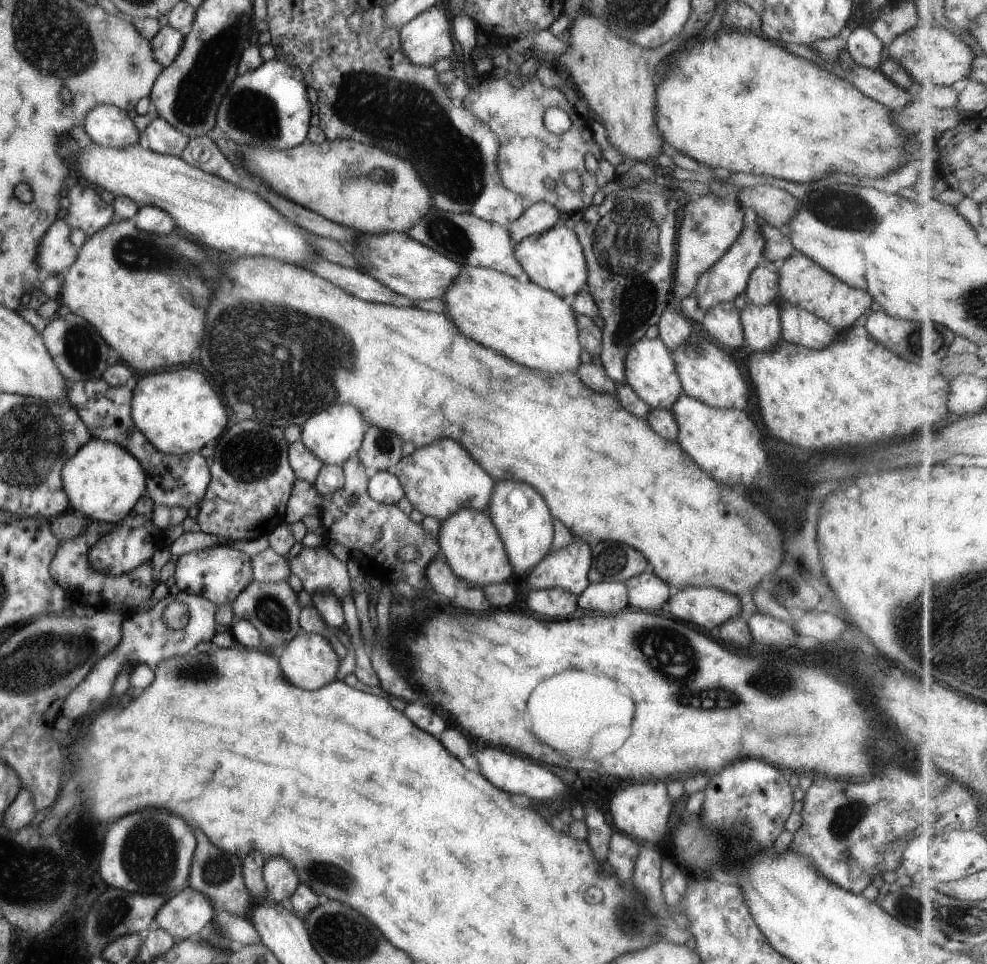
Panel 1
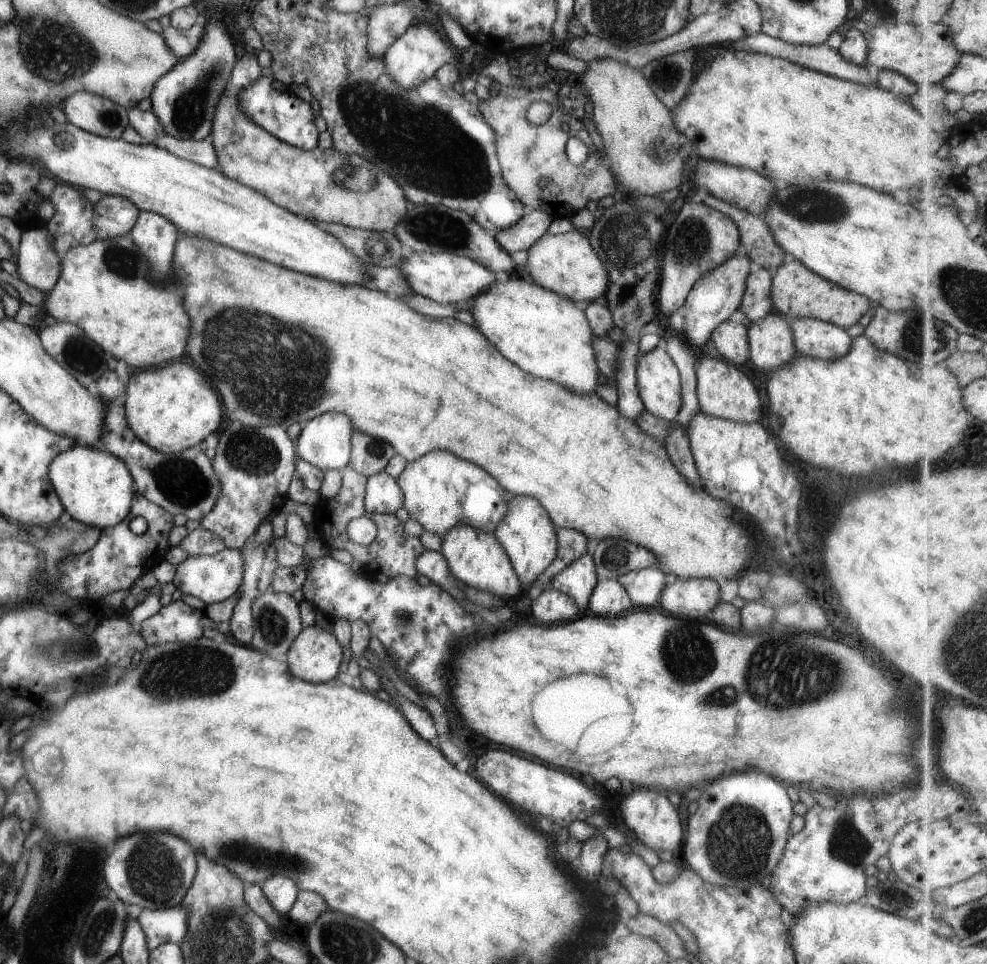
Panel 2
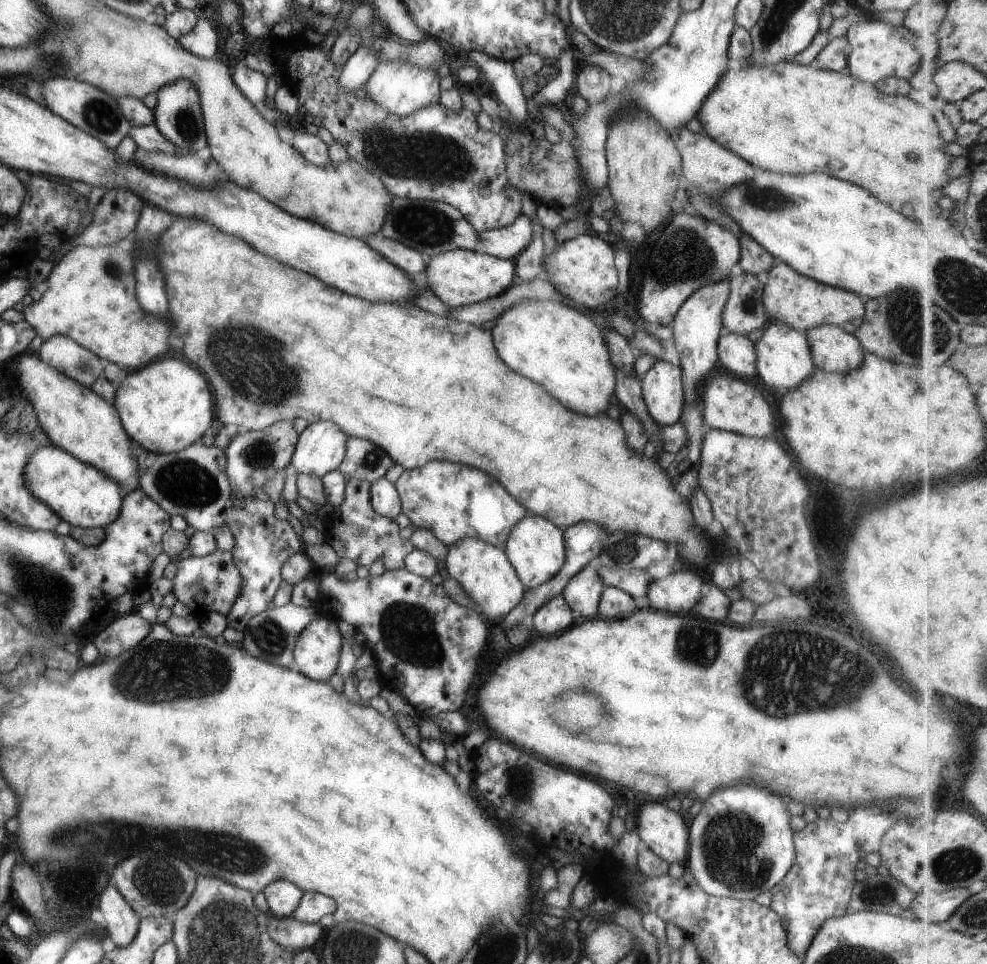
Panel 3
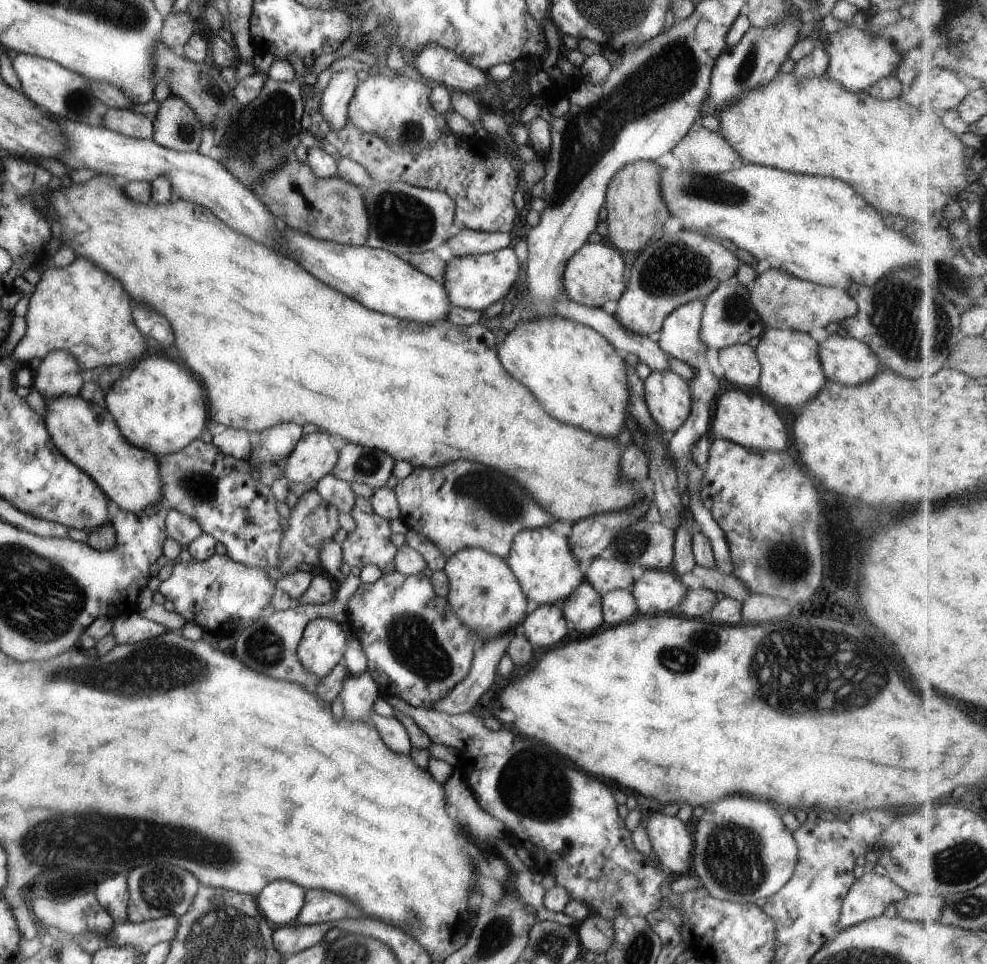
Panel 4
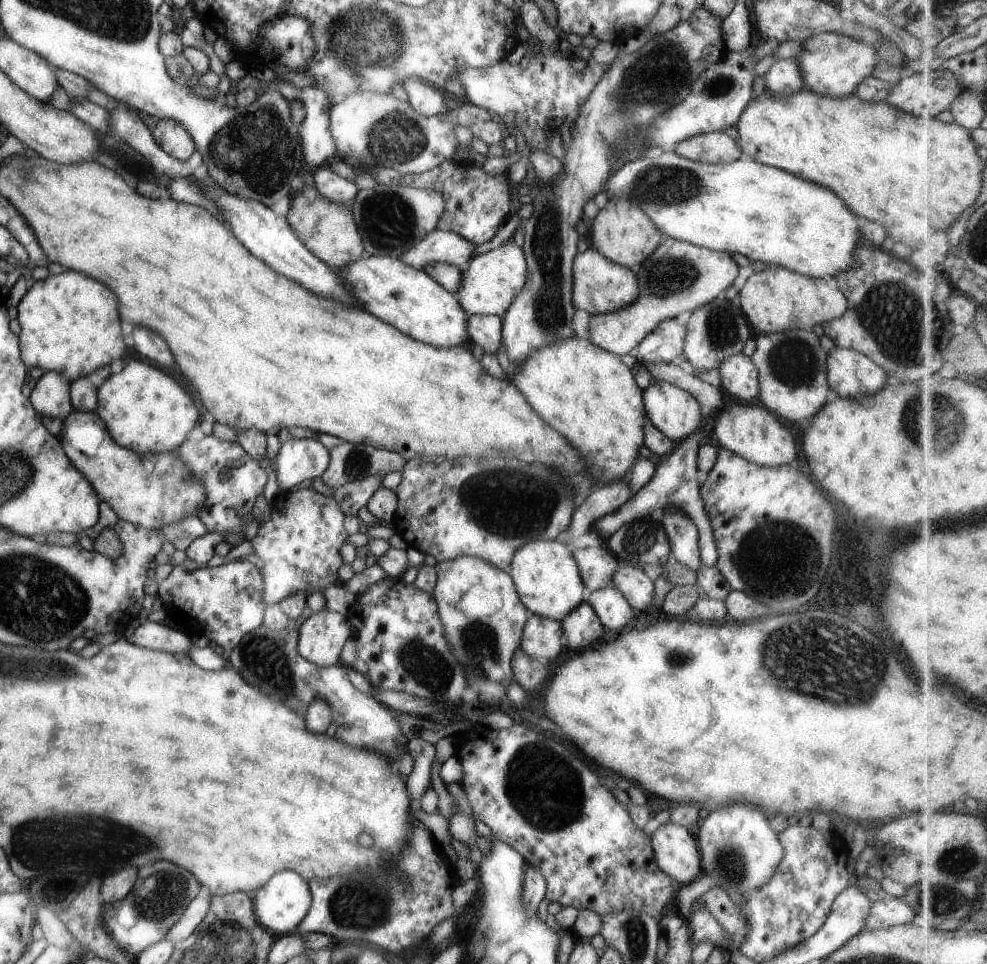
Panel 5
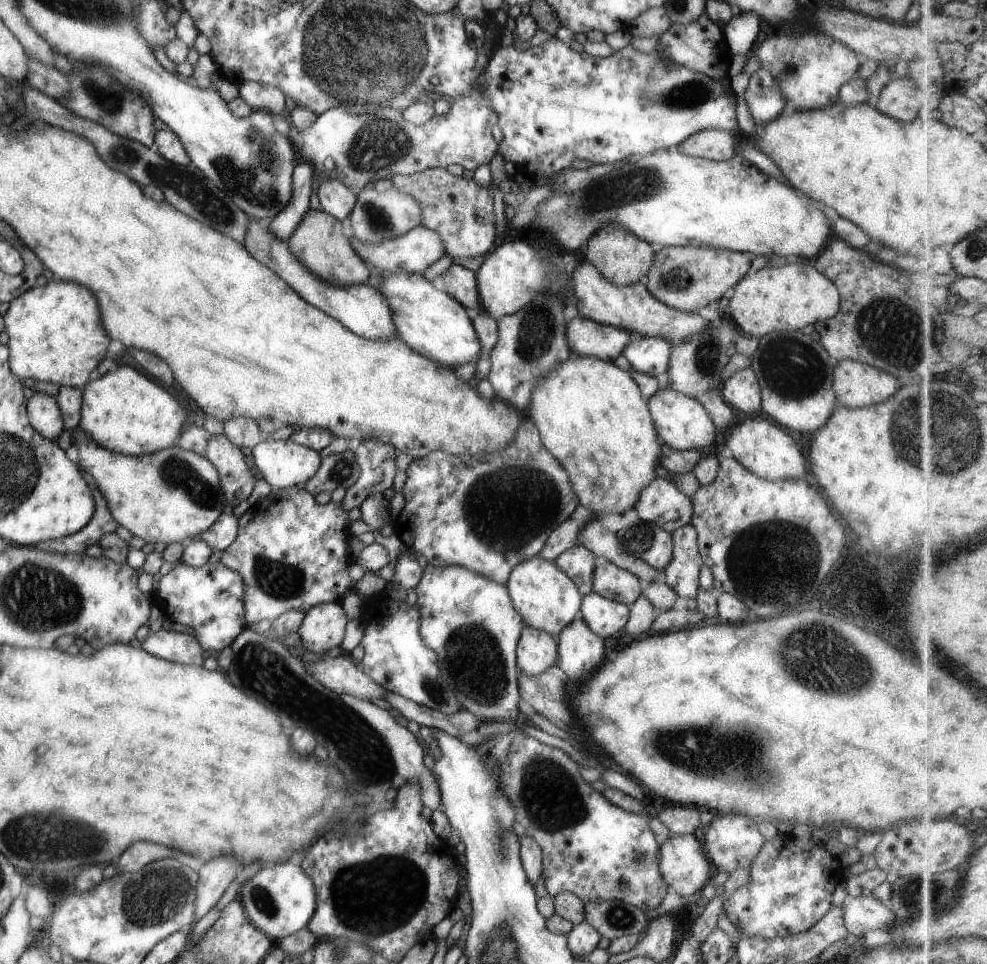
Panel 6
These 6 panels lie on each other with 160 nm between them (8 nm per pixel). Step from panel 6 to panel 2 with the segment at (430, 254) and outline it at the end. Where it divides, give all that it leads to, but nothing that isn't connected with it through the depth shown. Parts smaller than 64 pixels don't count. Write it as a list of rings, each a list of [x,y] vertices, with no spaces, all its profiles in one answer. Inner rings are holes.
[[[527,209],[525,215],[514,226],[494,232],[496,240],[510,253],[527,250],[546,234],[554,217],[541,210]]]

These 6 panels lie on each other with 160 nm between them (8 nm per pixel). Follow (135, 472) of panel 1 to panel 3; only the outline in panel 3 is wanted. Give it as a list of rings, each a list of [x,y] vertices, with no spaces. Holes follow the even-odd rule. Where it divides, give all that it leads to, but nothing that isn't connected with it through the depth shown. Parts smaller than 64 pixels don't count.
[[[52,444],[34,451],[29,458],[25,483],[39,501],[50,506],[72,527],[106,528],[118,518],[124,498],[121,486],[112,477]]]

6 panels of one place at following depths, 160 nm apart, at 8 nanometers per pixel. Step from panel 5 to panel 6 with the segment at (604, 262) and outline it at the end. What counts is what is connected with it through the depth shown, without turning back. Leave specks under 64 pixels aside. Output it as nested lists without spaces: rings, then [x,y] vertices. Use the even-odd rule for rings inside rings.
[[[590,261],[577,264],[573,273],[573,298],[580,316],[603,325],[629,330],[632,335],[647,337],[666,337],[673,345],[689,339],[705,327],[702,313],[685,313],[661,303],[654,298],[644,281],[620,286],[607,281]]]

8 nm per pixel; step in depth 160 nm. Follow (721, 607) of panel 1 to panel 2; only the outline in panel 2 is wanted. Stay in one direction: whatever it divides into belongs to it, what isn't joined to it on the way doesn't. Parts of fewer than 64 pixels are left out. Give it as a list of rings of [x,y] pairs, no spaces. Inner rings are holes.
[[[676,579],[662,591],[659,605],[672,616],[705,621],[705,616],[722,602],[720,585],[714,579]]]

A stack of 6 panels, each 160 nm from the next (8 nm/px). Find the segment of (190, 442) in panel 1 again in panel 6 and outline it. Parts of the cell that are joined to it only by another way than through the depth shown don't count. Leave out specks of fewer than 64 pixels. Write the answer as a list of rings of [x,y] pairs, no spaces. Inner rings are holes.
[[[119,366],[115,372],[107,372],[94,382],[83,386],[81,421],[79,426],[87,437],[94,439],[97,445],[128,456],[147,455],[174,446],[176,438],[182,434],[187,412],[180,402],[164,386],[156,384],[152,378],[144,376],[132,366]]]

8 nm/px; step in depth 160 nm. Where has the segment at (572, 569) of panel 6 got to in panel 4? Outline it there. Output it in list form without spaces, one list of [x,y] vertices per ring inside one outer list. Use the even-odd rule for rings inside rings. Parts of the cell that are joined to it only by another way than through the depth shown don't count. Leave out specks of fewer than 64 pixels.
[[[598,556],[592,560],[586,573],[586,581],[590,582],[601,596],[613,589],[628,589],[634,584],[632,564],[622,563],[617,559],[605,559]]]

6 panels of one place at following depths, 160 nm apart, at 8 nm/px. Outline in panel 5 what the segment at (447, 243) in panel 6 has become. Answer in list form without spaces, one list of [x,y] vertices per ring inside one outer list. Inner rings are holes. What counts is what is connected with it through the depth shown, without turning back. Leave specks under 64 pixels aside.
[[[448,159],[437,167],[422,174],[402,175],[391,168],[376,167],[368,170],[382,185],[409,185],[416,188],[430,188],[439,192],[445,200],[445,210],[437,222],[438,228],[454,231],[474,244],[482,244],[494,238],[498,227],[508,219],[510,212],[510,186],[507,173],[490,174],[483,167],[470,162],[454,162]]]

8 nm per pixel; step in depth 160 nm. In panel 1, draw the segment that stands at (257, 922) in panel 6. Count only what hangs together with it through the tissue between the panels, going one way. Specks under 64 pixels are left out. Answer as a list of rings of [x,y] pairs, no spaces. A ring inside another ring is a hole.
[[[267,858],[263,866],[263,879],[268,900],[286,904],[300,884],[295,867],[284,858]]]

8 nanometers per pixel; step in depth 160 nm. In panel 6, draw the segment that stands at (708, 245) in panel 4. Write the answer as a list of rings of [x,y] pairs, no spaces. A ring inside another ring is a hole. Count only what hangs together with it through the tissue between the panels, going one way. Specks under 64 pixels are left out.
[[[665,246],[655,253],[643,281],[649,293],[666,306],[685,313],[700,313],[717,303],[728,289],[748,274],[752,258],[749,253],[728,249]],[[582,316],[567,322],[566,330],[572,353],[603,361],[615,361],[632,338],[629,330],[603,325]]]

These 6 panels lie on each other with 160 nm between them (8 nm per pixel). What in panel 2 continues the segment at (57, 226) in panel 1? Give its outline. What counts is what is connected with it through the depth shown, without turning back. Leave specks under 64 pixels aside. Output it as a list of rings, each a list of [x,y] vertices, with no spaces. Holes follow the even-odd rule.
[[[44,225],[21,234],[16,275],[38,290],[49,292],[59,279],[62,254],[52,247],[53,241]]]

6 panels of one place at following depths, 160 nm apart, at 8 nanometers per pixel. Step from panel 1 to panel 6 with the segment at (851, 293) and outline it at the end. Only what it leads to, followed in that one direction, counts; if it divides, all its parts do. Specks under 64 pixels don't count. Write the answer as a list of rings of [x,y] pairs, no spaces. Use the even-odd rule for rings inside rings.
[[[790,259],[787,266],[764,267],[733,286],[728,315],[745,336],[759,339],[772,332],[802,331],[808,324],[832,318],[840,310],[836,285],[815,267],[814,259]]]

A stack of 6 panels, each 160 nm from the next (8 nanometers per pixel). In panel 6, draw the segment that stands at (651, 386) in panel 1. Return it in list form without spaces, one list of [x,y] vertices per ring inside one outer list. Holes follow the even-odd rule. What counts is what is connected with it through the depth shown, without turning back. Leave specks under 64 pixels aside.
[[[662,389],[648,399],[648,404],[660,441],[670,448],[685,451],[705,447],[721,436],[708,411],[696,397],[686,396],[672,389]]]

